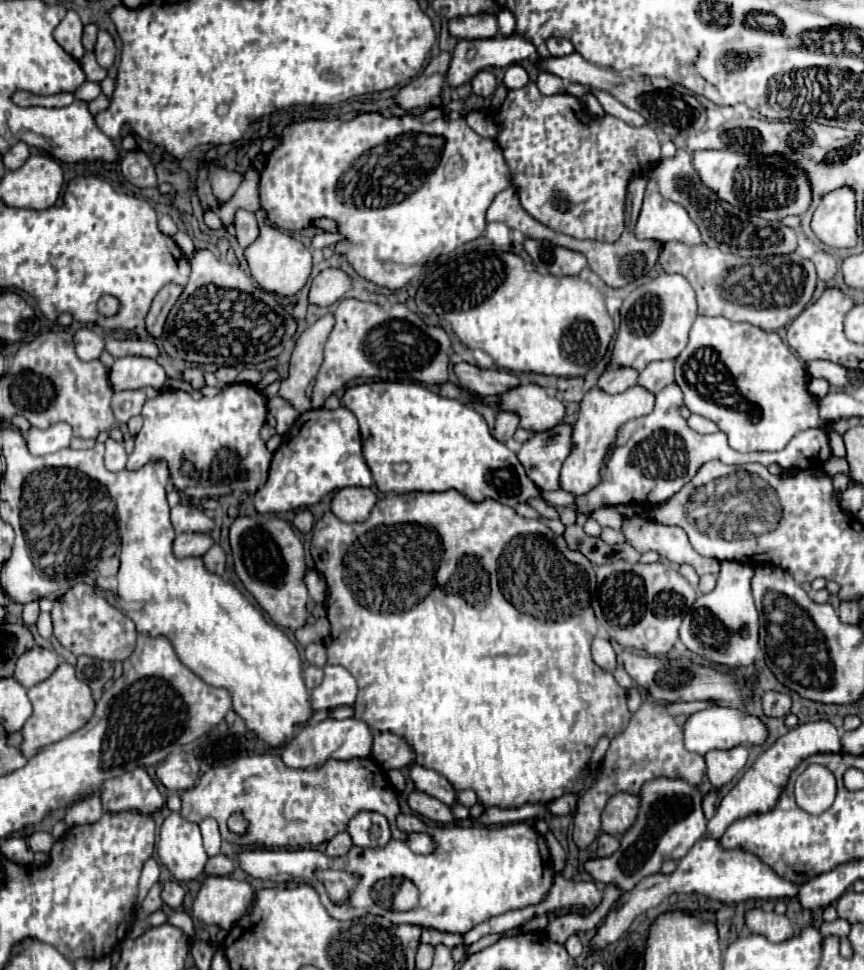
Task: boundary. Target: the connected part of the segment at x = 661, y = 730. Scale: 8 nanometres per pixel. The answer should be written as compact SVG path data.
M642 702L638 712L630 718L630 724L624 732L616 734L610 740L610 748L602 760L600 776L594 784L584 792L578 800L578 812L574 818L574 842L582 850L592 844L592 840L600 834L600 812L606 806L608 798L618 790L638 794L642 782L656 778L656 776L670 776L670 778L686 778L686 782L698 786L702 776L706 774L706 764L700 754L688 752L682 742L682 728L676 720L664 710L658 702Z

